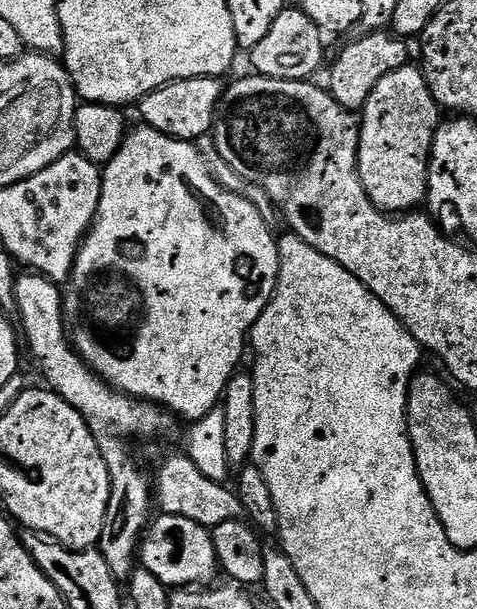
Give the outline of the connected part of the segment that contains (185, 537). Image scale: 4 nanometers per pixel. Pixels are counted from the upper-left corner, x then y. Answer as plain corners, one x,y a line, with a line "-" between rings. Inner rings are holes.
164,513
158,516
150,522
139,544
140,566
170,589
196,589
212,584
216,580
213,578
219,575
212,530
188,517

